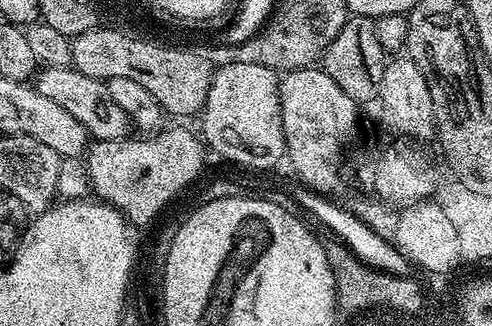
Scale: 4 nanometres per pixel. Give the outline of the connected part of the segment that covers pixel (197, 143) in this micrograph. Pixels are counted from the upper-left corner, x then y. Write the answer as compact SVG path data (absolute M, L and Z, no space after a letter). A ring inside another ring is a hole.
M168 128L149 135L144 140L98 140L87 149L86 161L88 160L88 180L97 197L105 204L112 205L123 214L129 225L148 226L153 223L152 219L183 190L187 184L196 180L196 175L204 168L204 152L206 145L199 135L196 136L188 128Z

